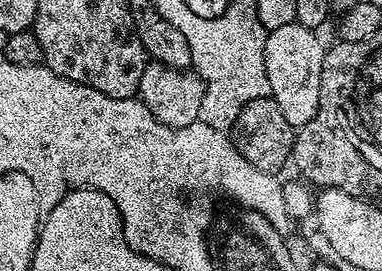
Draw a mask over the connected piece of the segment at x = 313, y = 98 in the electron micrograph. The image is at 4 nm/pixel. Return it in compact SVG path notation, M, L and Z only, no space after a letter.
M293 22L267 33L265 41L265 73L269 77L270 98L277 101L285 121L296 129L303 127L319 108L321 69L325 61L325 43L312 28Z

